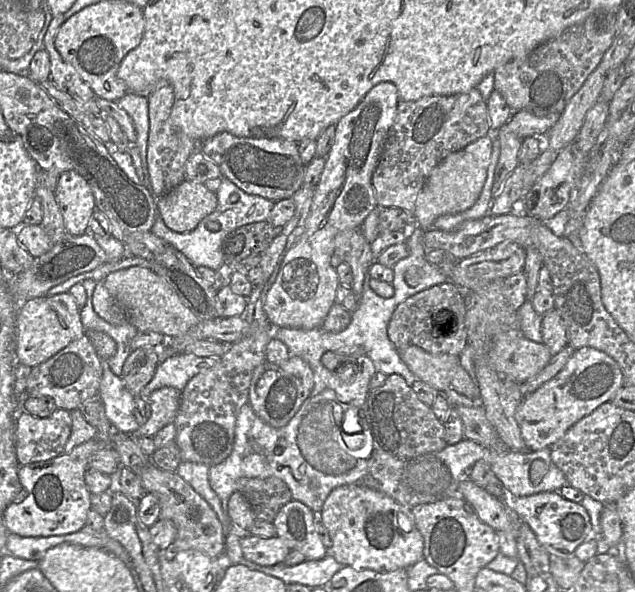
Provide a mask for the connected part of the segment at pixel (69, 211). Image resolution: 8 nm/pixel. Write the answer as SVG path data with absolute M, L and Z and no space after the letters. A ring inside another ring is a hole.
M76 171L60 174L55 197L68 235L84 235L89 219L96 209L94 195L87 181Z

